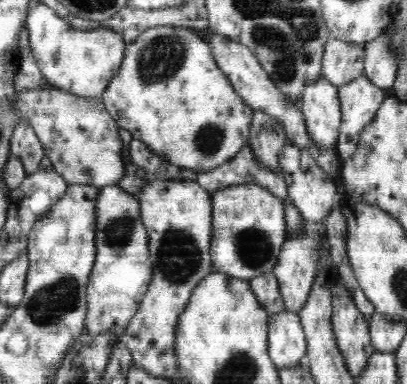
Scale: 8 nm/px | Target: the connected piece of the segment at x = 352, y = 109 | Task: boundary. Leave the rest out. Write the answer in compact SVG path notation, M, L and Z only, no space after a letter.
M365 74L358 75L338 88L342 122L336 148L341 162L351 158L360 131L375 118L376 111L389 93L388 90L375 86Z

